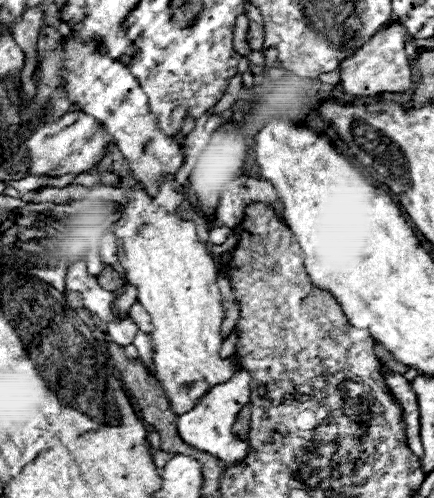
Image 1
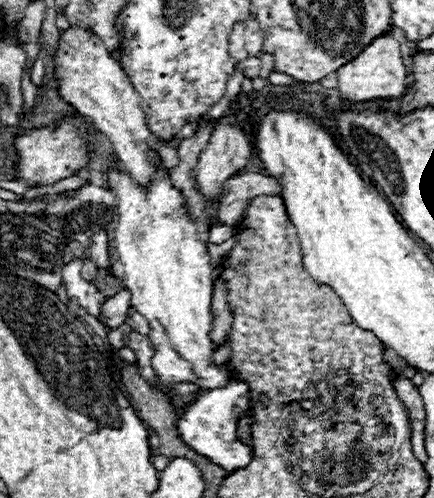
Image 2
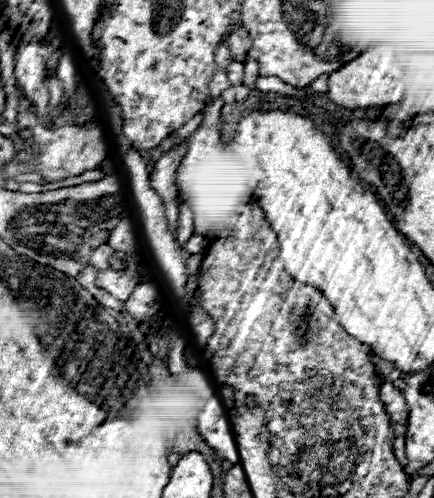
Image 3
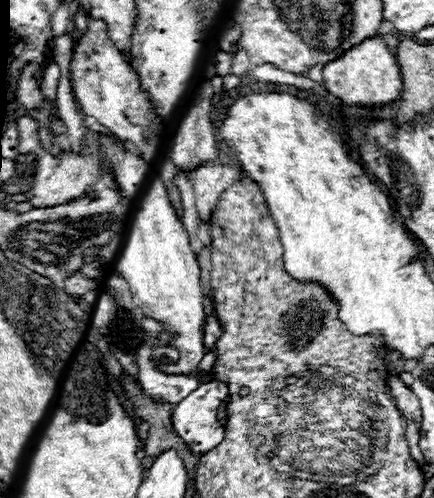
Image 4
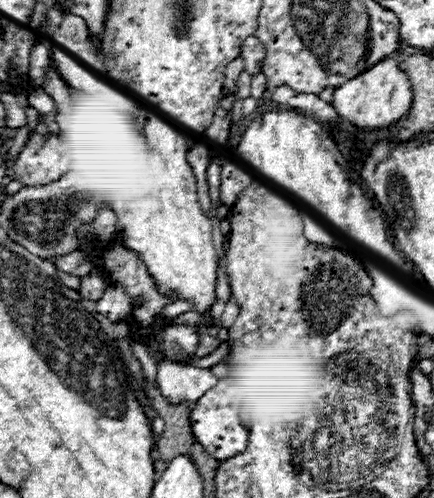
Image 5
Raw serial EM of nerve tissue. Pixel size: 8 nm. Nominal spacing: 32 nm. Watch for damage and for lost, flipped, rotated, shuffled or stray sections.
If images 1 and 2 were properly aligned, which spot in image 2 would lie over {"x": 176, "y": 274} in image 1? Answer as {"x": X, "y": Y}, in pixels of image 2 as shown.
{"x": 170, "y": 275}

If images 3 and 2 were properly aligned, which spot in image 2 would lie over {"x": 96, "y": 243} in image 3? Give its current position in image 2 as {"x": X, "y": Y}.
{"x": 69, "y": 255}

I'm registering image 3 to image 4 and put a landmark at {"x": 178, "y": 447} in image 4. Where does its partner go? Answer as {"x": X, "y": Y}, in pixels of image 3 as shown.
{"x": 203, "y": 452}

